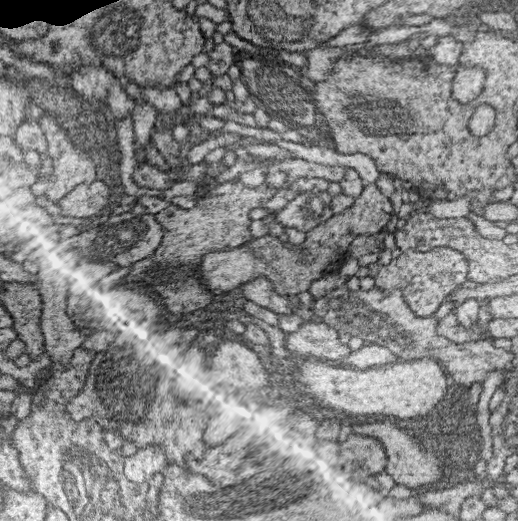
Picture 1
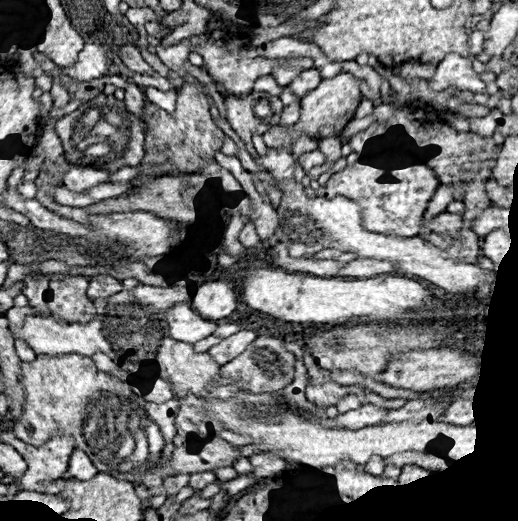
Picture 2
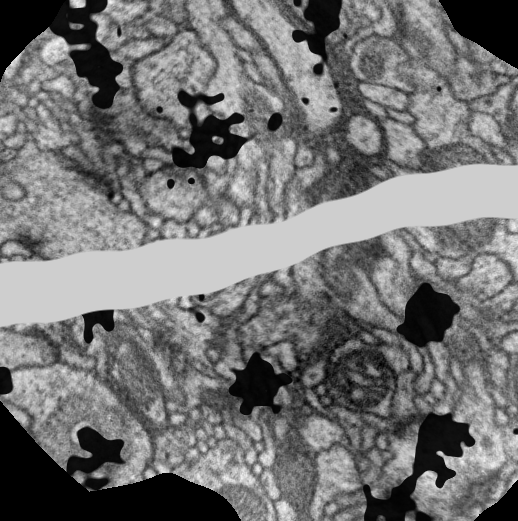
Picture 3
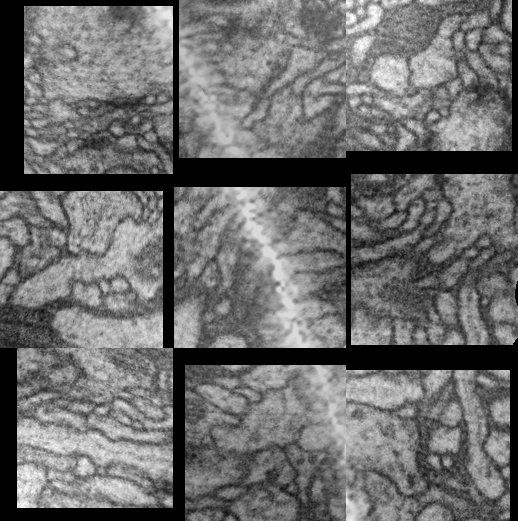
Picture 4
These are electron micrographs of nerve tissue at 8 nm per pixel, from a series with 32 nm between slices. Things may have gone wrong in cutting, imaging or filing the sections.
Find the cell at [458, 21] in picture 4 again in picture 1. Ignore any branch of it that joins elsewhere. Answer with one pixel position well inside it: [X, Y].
[69, 168]

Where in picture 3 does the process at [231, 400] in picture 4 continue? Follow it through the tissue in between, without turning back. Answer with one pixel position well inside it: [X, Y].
[388, 97]

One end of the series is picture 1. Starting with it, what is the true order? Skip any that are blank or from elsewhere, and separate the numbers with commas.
1, 2, 3, 4

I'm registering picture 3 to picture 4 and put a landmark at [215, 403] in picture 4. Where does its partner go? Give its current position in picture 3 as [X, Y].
[382, 88]

